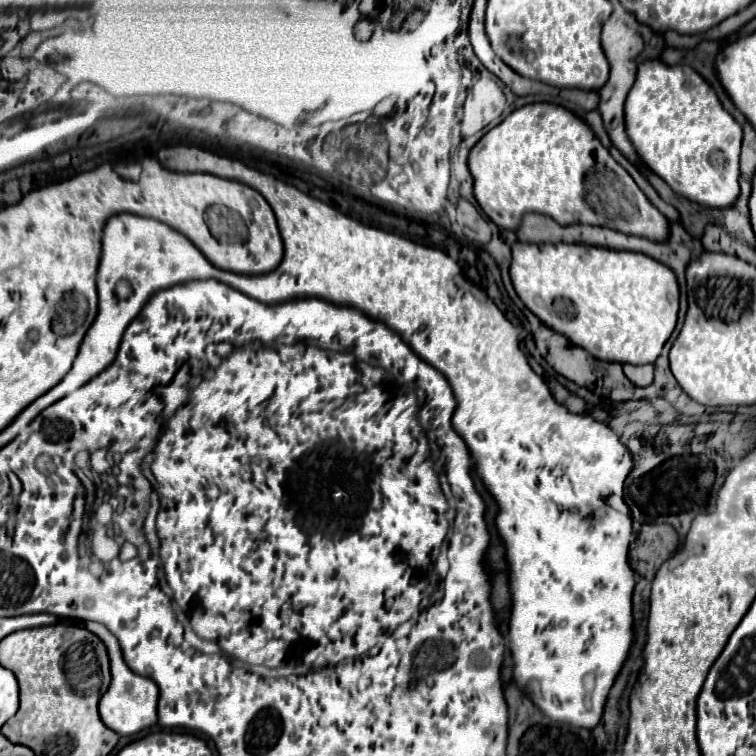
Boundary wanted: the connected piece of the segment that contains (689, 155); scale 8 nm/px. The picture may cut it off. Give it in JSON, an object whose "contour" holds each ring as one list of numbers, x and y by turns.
{"contour":[[646,60,638,66,638,76,626,98,626,134,642,158,676,194,712,208,726,210,740,194,738,158,742,142,742,126,724,110,712,86,690,66,666,66,660,60]]}

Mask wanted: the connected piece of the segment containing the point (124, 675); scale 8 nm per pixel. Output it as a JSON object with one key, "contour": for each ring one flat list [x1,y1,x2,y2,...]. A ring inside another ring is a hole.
{"contour":[[86,622,84,624,90,632,94,632,108,648,110,654,110,666,112,666,112,684,108,688,108,692,102,696,100,700,100,718,102,722,112,728,114,732,118,732,120,736,130,736,136,734,140,730,146,730,150,726,154,726,158,722,158,714,156,714,156,706,158,706,158,686,154,680,146,678,146,676,138,676,136,672,132,672,124,658,122,658,122,650,120,644,116,640,116,636,98,622]]}

